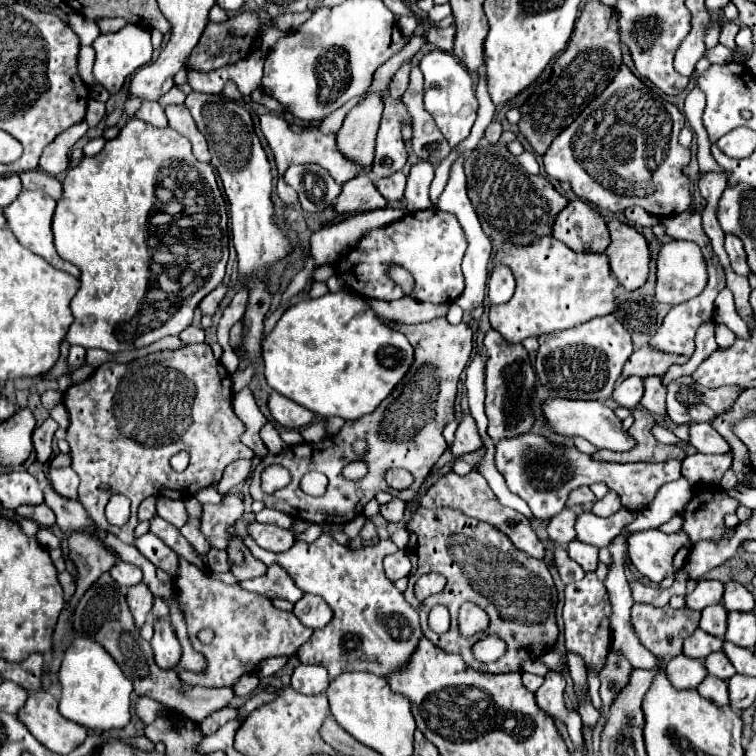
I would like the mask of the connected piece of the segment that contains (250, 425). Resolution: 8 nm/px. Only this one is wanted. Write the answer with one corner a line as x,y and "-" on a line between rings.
243,389
241,393
233,395
233,411
245,423
245,433
241,435
241,441
255,451
255,457
259,461
263,461
265,453
269,453
269,451
267,451
265,443
261,441
259,431
267,423
267,417
255,405
255,399
249,389

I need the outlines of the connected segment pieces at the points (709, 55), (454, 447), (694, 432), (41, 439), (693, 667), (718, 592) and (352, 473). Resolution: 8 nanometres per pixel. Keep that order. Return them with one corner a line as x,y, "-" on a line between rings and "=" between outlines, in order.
719,44
713,49
706,49
703,55
711,64
723,64
733,61
731,50
=
465,415
463,421
459,423
457,433
455,433
455,441
451,443
449,449
451,449
453,457
461,457
461,455
481,449
481,437
477,433
477,425
471,415
=
693,423
689,425
689,445
693,445
699,453
727,453
727,441
709,425
709,423
=
49,417
41,427
35,429
33,433
33,447
35,447
35,455
39,463
47,463
51,459
51,441
53,441
53,433
59,425
=
677,655
665,665
665,675
677,689
695,689
705,679
707,669
699,659
=
699,579
695,589
691,593
685,595
685,605
689,609
701,611
707,605
719,603
723,597
723,583
721,581
713,581
713,579
=
356,460
344,467
342,474
350,480
357,480
364,477
368,472
367,465
362,460

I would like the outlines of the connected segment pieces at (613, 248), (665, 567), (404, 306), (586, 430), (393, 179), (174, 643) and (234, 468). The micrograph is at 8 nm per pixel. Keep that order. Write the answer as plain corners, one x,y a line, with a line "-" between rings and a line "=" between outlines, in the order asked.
617,219
607,223
609,229
609,267
619,285
627,291
639,289
649,273
649,247
645,237
631,225
=
659,529
633,533
629,539
629,559
641,575
661,583
667,575
679,571
691,551
691,541
685,533
665,535
=
403,297
397,301
379,301
379,299
365,299
365,303
375,311
377,317
389,321
401,321
401,323
419,323
429,321
435,317
445,317
449,311
447,303
421,303
411,297
=
549,397
541,403
543,417
547,421
547,429
573,439
573,437
585,437
589,443
593,443
597,449
609,449
609,451
629,451
633,447
633,439
623,429
621,419
613,413
613,409
605,407
599,401
579,401
579,399
561,399
561,397
=
401,171
383,177
383,179
375,179
373,181
377,191
387,199
387,201
399,201
403,199
403,191
405,191
405,175
=
169,619
155,621
155,635
149,641
155,653
155,663
161,669
175,669
181,661
181,645
179,639
175,637
175,629
171,627
=
241,459
241,461
235,461
235,463
231,463
231,465
225,469
221,481
219,481
217,485
213,485
213,487
215,487
221,495
225,495
231,487
243,483
243,481
249,477
249,471
251,471
251,461
243,461
243,459

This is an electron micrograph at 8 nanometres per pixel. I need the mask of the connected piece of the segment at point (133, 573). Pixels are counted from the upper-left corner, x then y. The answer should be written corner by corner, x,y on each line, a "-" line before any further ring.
119,561
109,573
111,573
111,577
113,577
119,585
123,585
123,587
137,585
137,583
141,583
141,579
143,579
141,569
135,567
135,565
129,565
129,563
125,563
125,561

